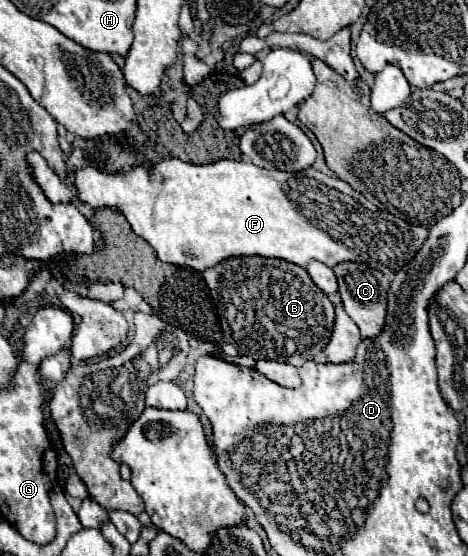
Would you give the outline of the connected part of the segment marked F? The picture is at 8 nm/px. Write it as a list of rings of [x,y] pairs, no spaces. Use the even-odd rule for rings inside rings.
[[[35,150],[27,154],[27,164],[31,168],[31,178],[45,192],[49,202],[81,202],[91,208],[117,208],[125,214],[133,232],[155,248],[161,262],[189,266],[197,272],[205,272],[205,268],[213,268],[221,260],[229,260],[229,256],[265,256],[281,258],[301,268],[307,268],[311,260],[319,260],[329,268],[343,260],[351,260],[389,274],[399,272],[417,254],[427,238],[427,228],[407,224],[405,220],[379,210],[347,182],[339,180],[337,176],[327,176],[315,168],[301,172],[281,172],[265,170],[243,160],[191,164],[167,156],[151,164],[135,164],[127,172],[105,172],[93,166],[85,166],[75,168],[73,172],[65,172],[65,176],[57,176],[57,172],[49,168],[47,160]]]

